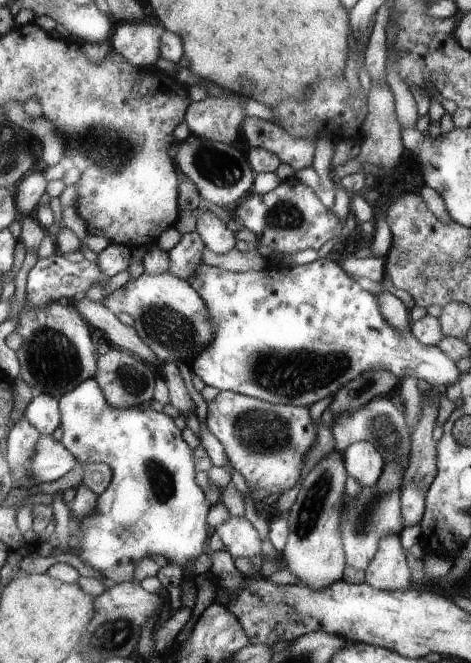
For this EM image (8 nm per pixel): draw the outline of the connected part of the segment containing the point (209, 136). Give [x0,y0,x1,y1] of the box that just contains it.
[185,95,247,145]

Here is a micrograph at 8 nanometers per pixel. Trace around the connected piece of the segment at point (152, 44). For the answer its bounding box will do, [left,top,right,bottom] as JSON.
[110,17,165,69]

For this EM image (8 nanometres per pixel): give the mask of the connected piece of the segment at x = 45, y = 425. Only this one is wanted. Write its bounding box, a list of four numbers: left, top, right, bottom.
[24,393,61,436]

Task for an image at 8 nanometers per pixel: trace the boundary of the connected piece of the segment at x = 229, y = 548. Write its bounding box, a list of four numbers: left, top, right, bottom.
[214,516,262,558]

